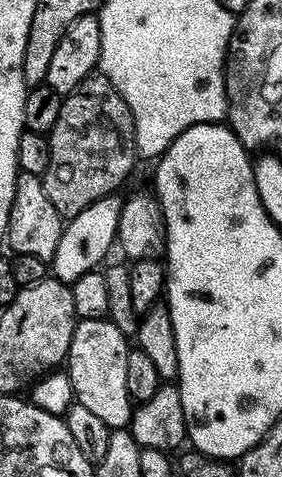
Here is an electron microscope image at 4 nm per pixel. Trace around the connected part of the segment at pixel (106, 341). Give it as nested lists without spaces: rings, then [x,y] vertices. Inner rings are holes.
[[[107,318],[78,320],[67,357],[67,375],[76,403],[82,404],[111,430],[125,430],[133,417],[134,403],[127,394],[127,354],[130,341]]]

